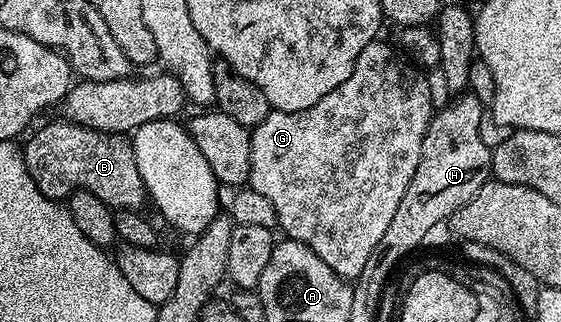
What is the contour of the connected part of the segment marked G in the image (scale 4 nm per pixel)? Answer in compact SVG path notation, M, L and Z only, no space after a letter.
M376 38L372 40L369 46L365 46L365 50L361 50L361 54L355 63L353 74L349 74L349 78L345 78L345 82L341 82L341 86L337 86L337 90L333 90L329 94L325 94L325 98L321 98L321 102L317 102L317 106L309 106L309 110L301 110L300 112L277 112L272 110L265 118L265 122L261 122L255 127L251 134L251 179L249 186L253 190L257 190L257 194L265 194L265 198L269 198L269 202L273 202L273 210L279 219L278 227L283 228L282 235L284 237L300 240L302 244L307 244L309 250L313 250L313 254L317 254L317 258L321 258L321 262L325 262L325 266L329 266L338 274L342 280L353 282L361 274L361 270L365 270L365 262L369 262L369 254L373 254L373 249L377 247L377 242L381 242L385 230L389 230L389 222L393 222L393 214L397 214L397 206L401 206L401 198L405 198L405 190L409 190L409 182L413 182L413 174L417 170L417 162L421 162L421 150L425 142L425 134L429 130L429 122L433 115L433 107L430 100L430 88L426 75L410 59L404 58L394 47L390 48L387 44L382 44L382 39Z

